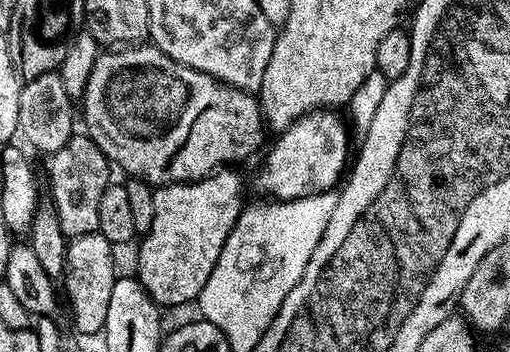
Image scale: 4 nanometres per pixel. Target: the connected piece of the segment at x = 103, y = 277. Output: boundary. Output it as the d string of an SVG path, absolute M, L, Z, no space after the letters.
M98 232L77 236L67 244L67 264L61 284L67 288L67 302L71 305L71 318L83 334L98 335L105 324L105 312L109 312L109 295L117 277L115 271L116 247Z

